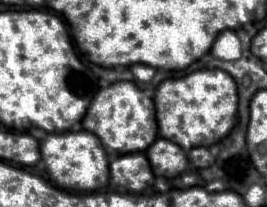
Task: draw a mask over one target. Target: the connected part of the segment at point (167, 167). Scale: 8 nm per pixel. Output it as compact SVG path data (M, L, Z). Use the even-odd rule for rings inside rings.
M165 138L155 140L145 154L151 162L155 176L171 180L177 178L187 168L187 152L179 144Z

